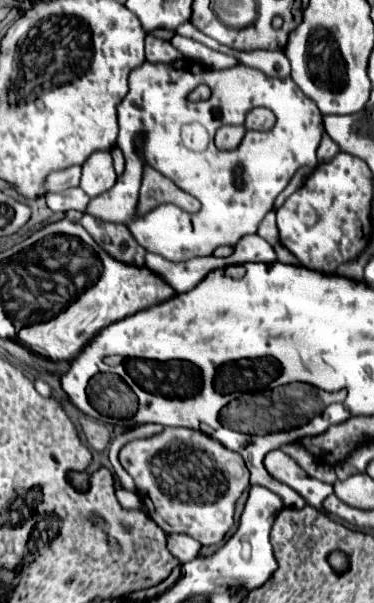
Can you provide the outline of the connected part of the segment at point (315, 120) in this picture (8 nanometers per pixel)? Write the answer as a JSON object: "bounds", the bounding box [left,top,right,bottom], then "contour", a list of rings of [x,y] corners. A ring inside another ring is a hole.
{"bounds":[87,60,323,262],"contour":[[[177,60],[175,64],[145,62],[131,70],[129,92],[117,110],[117,146],[125,156],[125,172],[111,190],[91,198],[87,214],[99,220],[125,224],[139,246],[175,262],[211,256],[217,246],[235,246],[245,234],[255,234],[259,222],[273,208],[275,198],[285,190],[293,174],[303,166],[313,168],[317,164],[315,152],[323,132],[319,108],[311,98],[299,92],[299,86],[291,78],[271,78],[243,64],[227,70],[207,70],[205,66],[195,66],[191,60]],[[199,84],[209,84],[211,98],[189,102],[189,92]],[[257,106],[269,108],[275,114],[275,126],[269,132],[247,130],[235,150],[217,150],[213,144],[215,132],[225,124],[245,124],[247,112]],[[187,122],[199,122],[207,128],[211,144],[205,152],[193,152],[181,144],[179,130]],[[141,132],[147,134],[143,158],[133,150],[133,138]],[[143,162],[149,162],[151,168],[173,180],[183,192],[195,196],[201,202],[201,210],[189,214],[175,204],[161,204],[137,216]],[[237,164],[243,166],[243,190],[233,186],[233,168]]]}

